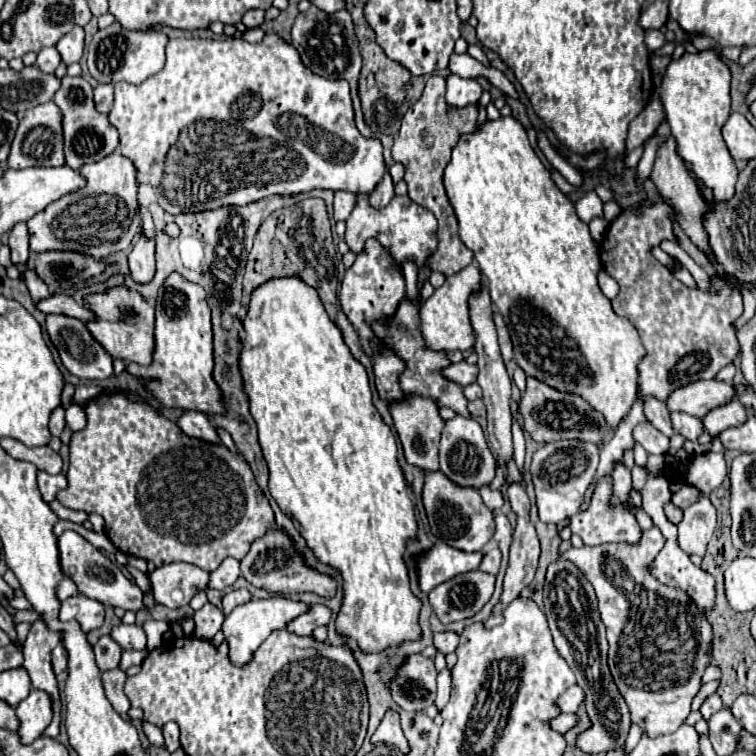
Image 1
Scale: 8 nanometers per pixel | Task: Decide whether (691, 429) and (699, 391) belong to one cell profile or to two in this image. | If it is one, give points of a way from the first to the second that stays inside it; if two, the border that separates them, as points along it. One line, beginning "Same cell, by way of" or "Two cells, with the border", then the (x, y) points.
Two cells, with the border (671, 411), (685, 412), (686, 414), (691, 414), (692, 416), (697, 416), (698, 418), (703, 419)

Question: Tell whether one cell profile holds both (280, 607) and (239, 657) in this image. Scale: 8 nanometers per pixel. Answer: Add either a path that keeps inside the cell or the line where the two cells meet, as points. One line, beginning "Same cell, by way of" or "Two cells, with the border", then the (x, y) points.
Same cell, by way of (242, 652)

